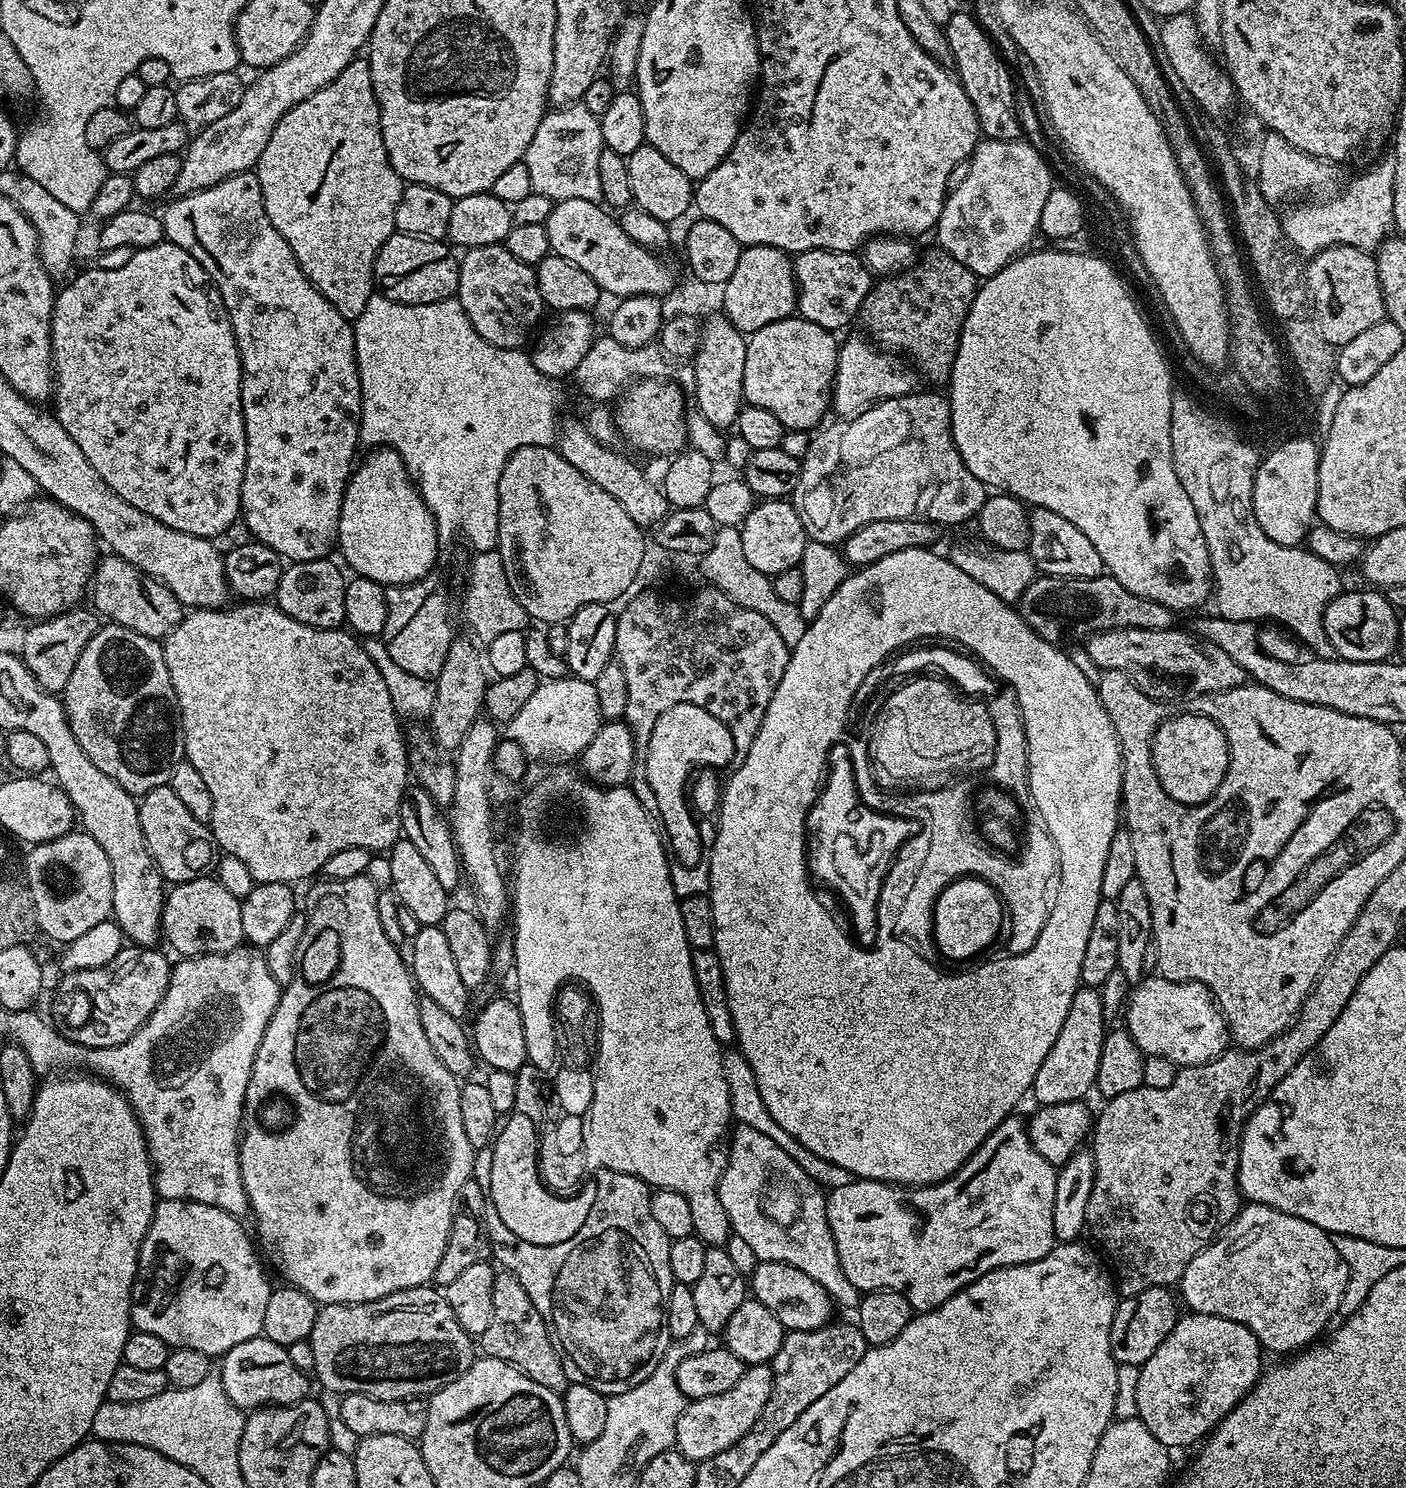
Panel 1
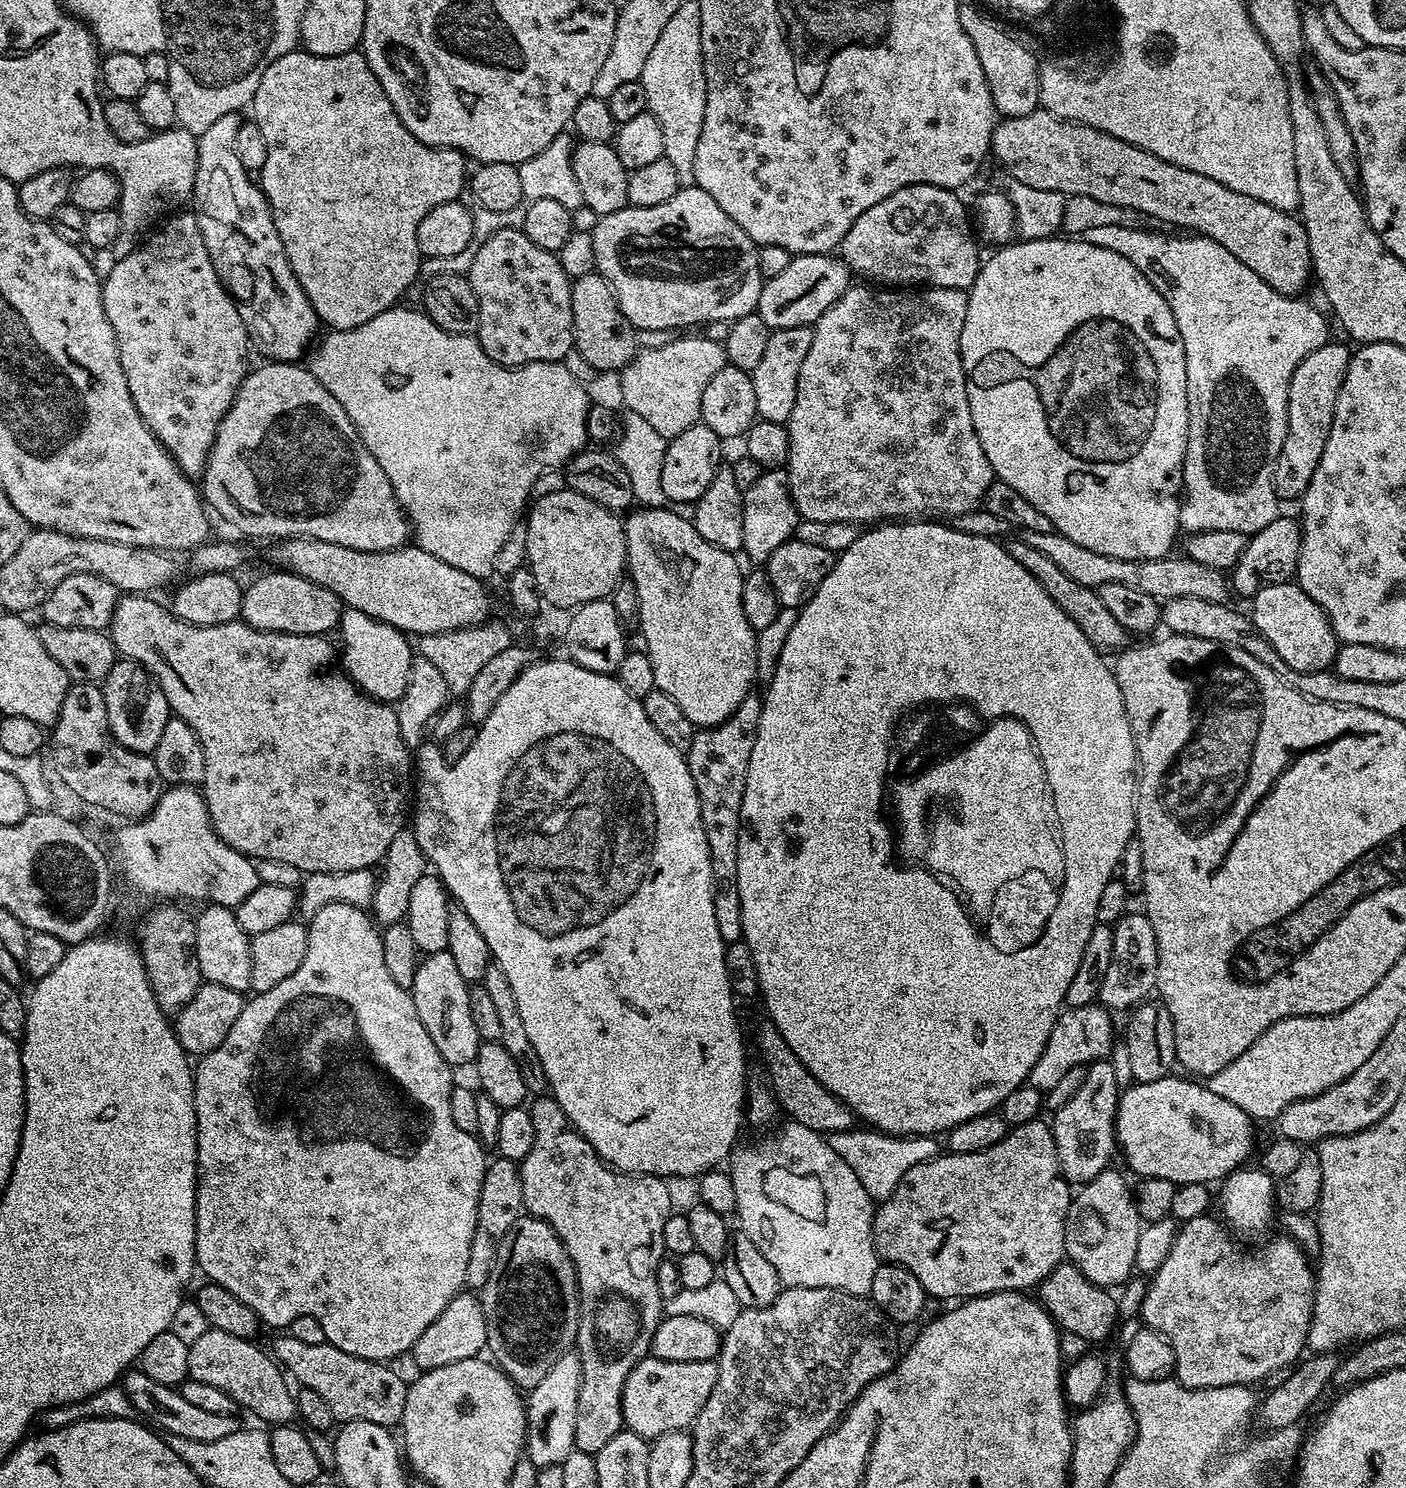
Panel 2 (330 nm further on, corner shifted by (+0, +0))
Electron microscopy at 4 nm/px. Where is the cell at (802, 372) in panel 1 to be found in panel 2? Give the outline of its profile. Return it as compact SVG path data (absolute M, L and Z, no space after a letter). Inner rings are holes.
M809 326L769 331L766 351L758 361L758 366L754 366L750 373L754 386L756 414L759 419L787 425L790 414L794 410L794 398L798 394L798 370L802 370L802 362L806 362L810 342L814 342L814 334Z

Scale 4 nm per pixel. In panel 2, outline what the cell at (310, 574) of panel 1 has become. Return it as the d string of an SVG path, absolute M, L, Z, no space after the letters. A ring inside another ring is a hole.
M271 570L244 588L239 619L263 632L322 636L340 623L342 605L326 586L318 586L301 576L283 570Z

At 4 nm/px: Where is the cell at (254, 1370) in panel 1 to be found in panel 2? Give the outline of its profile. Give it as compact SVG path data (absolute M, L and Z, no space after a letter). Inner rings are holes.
M129 1371L123 1377L122 1387L132 1404L133 1413L168 1436L186 1438L194 1442L218 1442L218 1438L227 1438L228 1435L241 1431L242 1424L239 1424L236 1416L210 1414L207 1410L198 1410L198 1406L190 1406L190 1402L182 1398L179 1390L167 1388L146 1378L146 1374L142 1371Z

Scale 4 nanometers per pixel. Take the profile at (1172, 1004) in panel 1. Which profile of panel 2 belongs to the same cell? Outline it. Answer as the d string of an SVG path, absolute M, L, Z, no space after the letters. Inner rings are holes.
M1096 1002L1077 1008L1065 1007L1054 1022L1054 1030L1050 1030L1050 1038L1046 1038L1042 1055L1030 1070L1027 1087L1037 1088L1043 1094L1061 1080L1066 1070L1084 1068L1094 1060L1105 1059L1112 1048L1112 1019L1113 1013Z

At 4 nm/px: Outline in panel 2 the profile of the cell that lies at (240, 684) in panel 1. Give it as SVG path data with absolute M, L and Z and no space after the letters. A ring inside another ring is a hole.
M148 594L121 595L110 625L112 644L121 657L138 662L160 683L171 715L187 722L190 730L198 734L198 742L202 742L202 754L206 754L206 774L202 785L204 801L208 807L208 817L212 820L212 828L220 835L222 842L238 850L243 856L257 861L277 860L280 864L297 868L301 874L375 869L390 849L394 836L406 828L406 817L410 812L410 789L414 784L414 756L406 742L402 742L402 730L398 730L395 707L391 703L367 696L348 677L347 672L332 665L335 660L337 663L338 648L335 643L332 645L328 641L327 635L263 632L251 628L239 618L218 626L198 626L178 618L165 605L163 608L158 601L152 599L156 598Z

